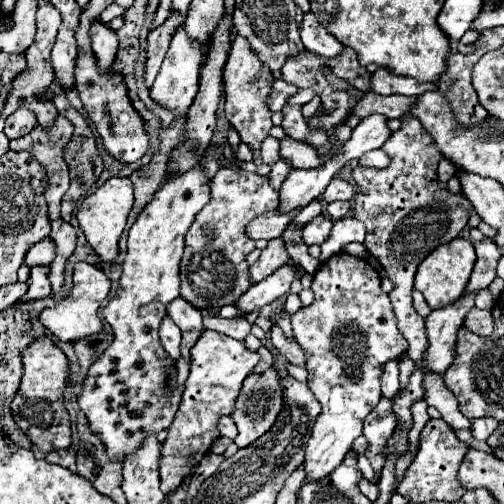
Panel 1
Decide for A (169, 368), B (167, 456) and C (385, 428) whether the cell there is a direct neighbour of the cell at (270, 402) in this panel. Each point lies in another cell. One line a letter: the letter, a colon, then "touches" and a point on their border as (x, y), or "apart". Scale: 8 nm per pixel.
A: apart
B: touches (239, 391)
C: apart

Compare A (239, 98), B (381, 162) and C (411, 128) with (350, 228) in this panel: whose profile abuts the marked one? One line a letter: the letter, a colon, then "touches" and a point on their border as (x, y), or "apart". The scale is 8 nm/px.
A: apart
B: apart
C: touches (363, 223)

